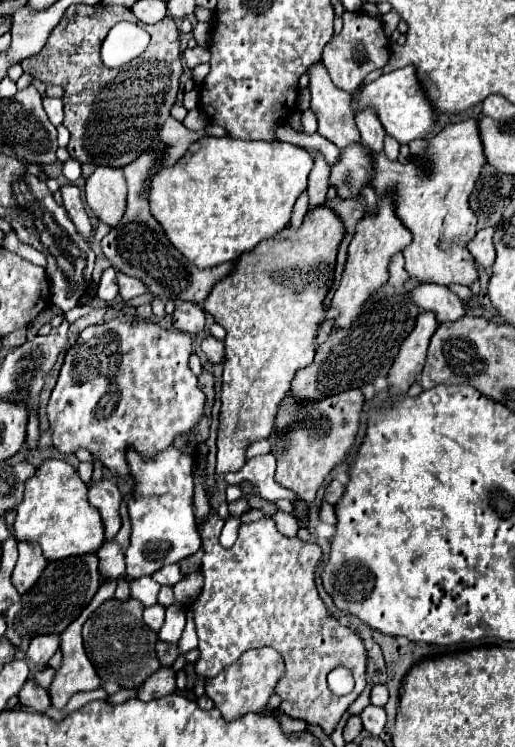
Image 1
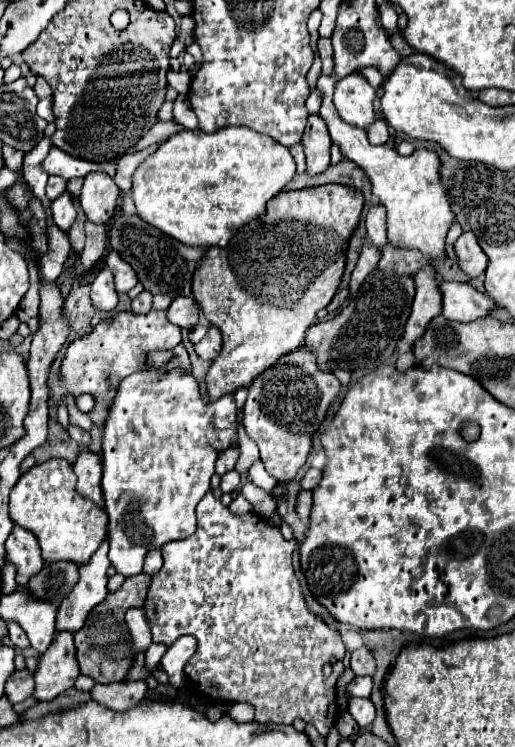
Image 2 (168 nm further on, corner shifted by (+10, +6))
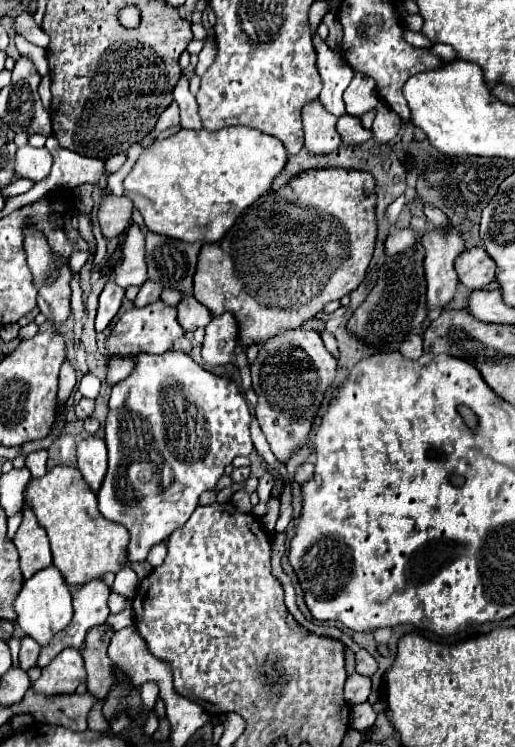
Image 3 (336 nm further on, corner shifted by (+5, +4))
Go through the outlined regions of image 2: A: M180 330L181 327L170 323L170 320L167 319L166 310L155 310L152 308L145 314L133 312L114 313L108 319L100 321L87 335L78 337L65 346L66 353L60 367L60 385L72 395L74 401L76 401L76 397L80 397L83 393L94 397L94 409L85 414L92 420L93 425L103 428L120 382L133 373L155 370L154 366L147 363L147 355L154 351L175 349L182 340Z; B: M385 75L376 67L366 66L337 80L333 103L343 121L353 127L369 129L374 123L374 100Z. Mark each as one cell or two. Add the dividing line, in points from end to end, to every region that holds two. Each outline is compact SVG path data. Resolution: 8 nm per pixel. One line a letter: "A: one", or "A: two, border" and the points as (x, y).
A: one
B: two, border (359, 70), (365, 79), (376, 89)

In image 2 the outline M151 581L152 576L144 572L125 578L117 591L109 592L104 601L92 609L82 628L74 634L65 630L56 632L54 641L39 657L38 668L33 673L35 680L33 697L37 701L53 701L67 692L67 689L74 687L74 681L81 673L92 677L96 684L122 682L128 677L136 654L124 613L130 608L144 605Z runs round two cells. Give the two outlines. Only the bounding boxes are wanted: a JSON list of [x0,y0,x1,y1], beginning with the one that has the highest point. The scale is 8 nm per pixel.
[[74,572,152,683],[34,631,81,701]]

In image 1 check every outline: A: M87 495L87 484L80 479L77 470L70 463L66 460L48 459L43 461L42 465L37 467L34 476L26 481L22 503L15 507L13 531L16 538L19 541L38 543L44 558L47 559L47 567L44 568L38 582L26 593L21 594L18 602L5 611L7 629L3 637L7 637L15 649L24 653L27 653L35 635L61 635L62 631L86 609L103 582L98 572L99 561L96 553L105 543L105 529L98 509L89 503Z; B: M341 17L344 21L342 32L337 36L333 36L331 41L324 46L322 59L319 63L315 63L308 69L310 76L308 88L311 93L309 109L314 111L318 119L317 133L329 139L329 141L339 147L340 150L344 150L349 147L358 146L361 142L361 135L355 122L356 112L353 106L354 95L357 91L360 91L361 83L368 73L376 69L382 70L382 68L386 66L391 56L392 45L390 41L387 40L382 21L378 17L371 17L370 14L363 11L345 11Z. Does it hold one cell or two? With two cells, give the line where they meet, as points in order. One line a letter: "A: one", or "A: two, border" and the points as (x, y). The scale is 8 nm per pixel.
A: two, border (95, 554), (78, 554), (47, 562)
B: two, border (321, 60), (331, 81), (339, 88), (354, 94)

